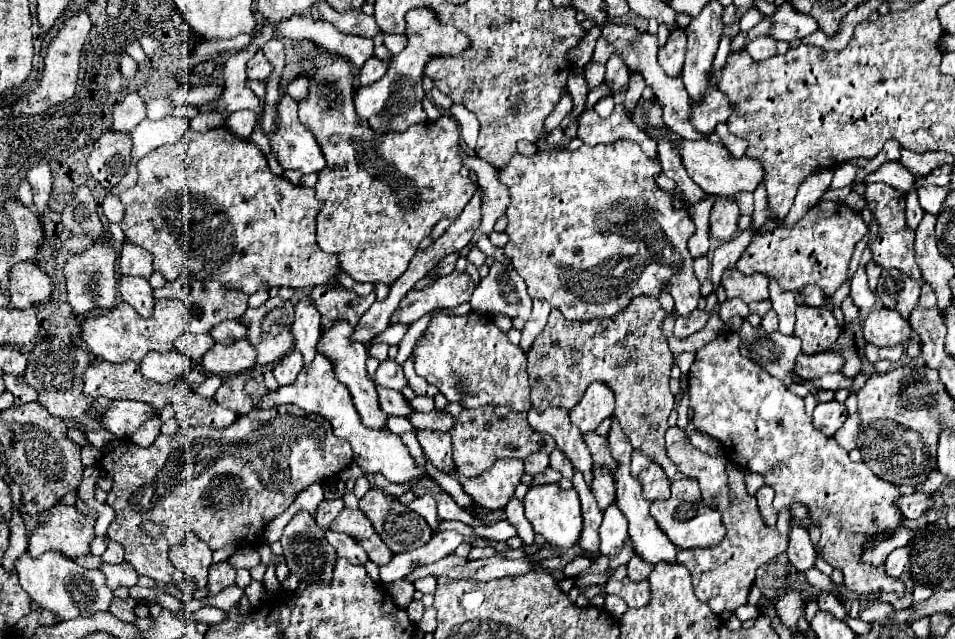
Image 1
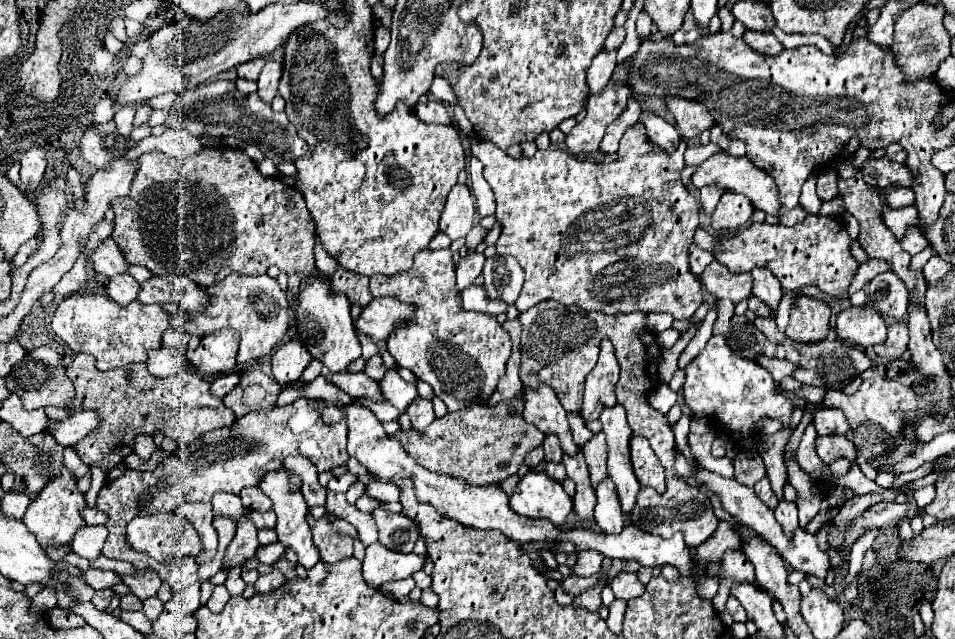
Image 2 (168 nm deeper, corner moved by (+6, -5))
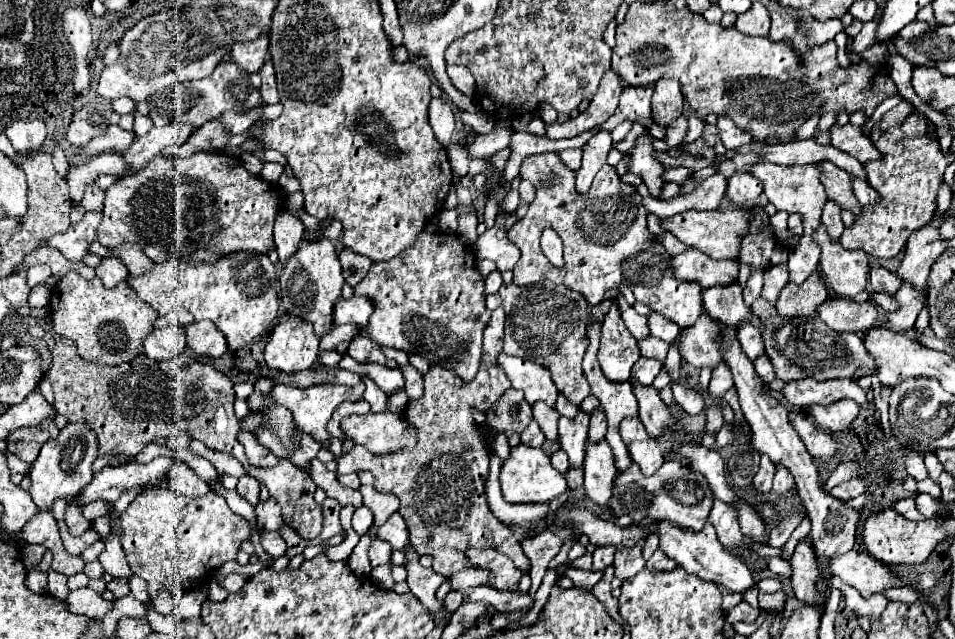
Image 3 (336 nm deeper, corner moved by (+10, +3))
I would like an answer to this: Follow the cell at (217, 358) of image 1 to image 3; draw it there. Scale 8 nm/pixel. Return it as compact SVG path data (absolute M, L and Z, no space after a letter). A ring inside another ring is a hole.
M198 321L190 325L186 329L186 341L196 355L204 355L212 359L218 359L228 351L226 337L210 321Z

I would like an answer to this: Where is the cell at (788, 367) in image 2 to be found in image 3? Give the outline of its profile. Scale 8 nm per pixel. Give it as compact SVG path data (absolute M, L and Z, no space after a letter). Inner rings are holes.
M742 325L738 329L738 341L742 343L742 349L746 351L746 355L756 361L756 357L762 357L766 355L766 349L764 349L764 343L762 343L762 333L754 327L754 325Z

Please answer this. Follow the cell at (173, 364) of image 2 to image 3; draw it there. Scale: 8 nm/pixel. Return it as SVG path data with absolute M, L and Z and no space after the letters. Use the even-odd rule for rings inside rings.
M166 327L166 329L154 329L144 339L144 353L150 359L156 361L170 361L178 357L186 350L186 335L184 327Z

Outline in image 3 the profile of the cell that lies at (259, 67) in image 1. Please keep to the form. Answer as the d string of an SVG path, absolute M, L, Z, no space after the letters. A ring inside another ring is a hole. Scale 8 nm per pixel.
M260 35L250 43L236 43L230 55L242 71L254 73L264 65L266 53L268 53L268 35Z

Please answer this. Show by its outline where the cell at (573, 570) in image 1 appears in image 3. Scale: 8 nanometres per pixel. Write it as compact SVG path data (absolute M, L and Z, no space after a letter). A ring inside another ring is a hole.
M596 547L596 551L592 553L592 571L602 571L604 567L608 567L614 559L616 547Z

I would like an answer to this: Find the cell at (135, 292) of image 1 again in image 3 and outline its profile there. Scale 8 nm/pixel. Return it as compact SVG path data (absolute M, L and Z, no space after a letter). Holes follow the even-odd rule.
M112 257L112 259L102 259L102 263L96 267L96 275L102 279L106 287L116 287L118 283L126 281L128 269L120 259Z

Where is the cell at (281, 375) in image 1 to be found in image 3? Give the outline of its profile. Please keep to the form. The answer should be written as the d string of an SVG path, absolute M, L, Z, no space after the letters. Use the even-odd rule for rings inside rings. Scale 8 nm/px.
M292 317L274 327L272 339L264 351L264 361L268 367L284 373L304 371L316 363L318 343L320 339L308 323Z

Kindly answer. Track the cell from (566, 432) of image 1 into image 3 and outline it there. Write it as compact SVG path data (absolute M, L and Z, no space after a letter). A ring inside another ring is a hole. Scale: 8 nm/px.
M500 355L498 363L506 371L512 387L524 391L524 397L530 405L544 401L548 407L554 407L558 389L554 387L550 371L546 367L510 355Z

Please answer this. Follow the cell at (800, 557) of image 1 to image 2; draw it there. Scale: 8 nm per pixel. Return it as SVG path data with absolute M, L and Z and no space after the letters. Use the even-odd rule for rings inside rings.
M782 499L774 513L776 513L776 519L782 523L786 535L790 535L790 531L794 531L794 527L798 527L798 507L796 507L796 503Z

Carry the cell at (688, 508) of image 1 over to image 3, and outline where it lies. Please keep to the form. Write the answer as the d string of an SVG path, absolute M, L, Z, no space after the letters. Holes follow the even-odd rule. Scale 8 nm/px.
M666 461L652 477L642 475L636 463L632 463L628 471L618 473L610 505L616 515L628 515L632 517L634 523L640 523L644 519L654 519L654 521L666 519L690 531L700 531L708 521L712 501L714 501L712 491L706 479L702 479L702 475L694 475L678 461Z

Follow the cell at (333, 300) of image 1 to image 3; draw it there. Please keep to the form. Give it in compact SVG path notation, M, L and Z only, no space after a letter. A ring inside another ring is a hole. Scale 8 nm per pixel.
M342 249L340 255L338 255L338 259L340 259L342 269L344 269L344 279L346 279L346 283L352 285L352 287L354 287L362 277L366 277L366 273L368 273L368 269L370 269L370 265L372 265L370 259L362 257L362 255L358 255L358 253L350 251L350 249Z

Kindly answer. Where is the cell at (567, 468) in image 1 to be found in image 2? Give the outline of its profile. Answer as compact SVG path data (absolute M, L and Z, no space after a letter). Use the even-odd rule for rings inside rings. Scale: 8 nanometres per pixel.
M546 433L542 447L544 447L544 453L546 453L546 461L552 461L552 463L562 461L562 447L560 447L560 441L554 433Z

